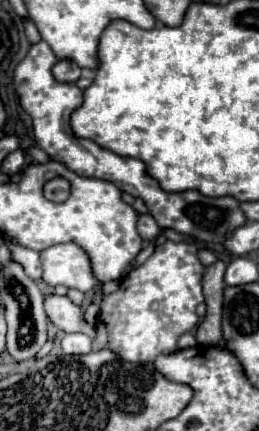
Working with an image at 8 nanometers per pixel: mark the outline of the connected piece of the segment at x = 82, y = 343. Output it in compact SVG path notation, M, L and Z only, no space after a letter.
M67 333L61 341L63 351L77 355L77 353L91 353L91 339L85 333Z

